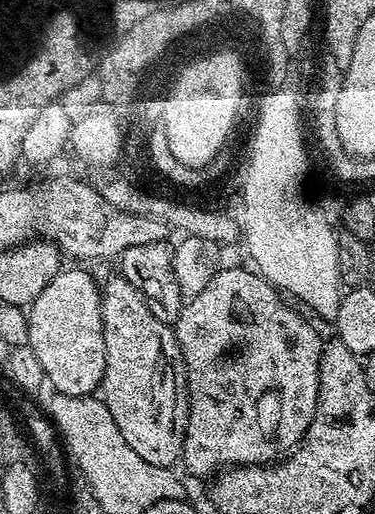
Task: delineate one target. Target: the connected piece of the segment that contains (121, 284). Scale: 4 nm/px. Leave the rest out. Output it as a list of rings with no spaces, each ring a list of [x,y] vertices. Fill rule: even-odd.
[[[122,274],[109,277],[107,285],[105,283],[102,285],[101,295],[103,297],[101,302],[101,322],[103,323],[103,333],[105,334],[105,374],[101,385],[103,405],[107,407],[109,414],[113,414],[113,422],[117,422],[117,430],[121,430],[121,435],[125,438],[125,442],[129,442],[129,446],[133,446],[133,450],[137,450],[137,454],[141,454],[141,458],[145,458],[145,462],[153,462],[153,466],[171,468],[180,463],[183,455],[183,443],[187,433],[187,419],[189,418],[189,406],[191,405],[191,398],[187,395],[187,367],[183,361],[181,346],[175,337],[175,329],[172,325],[161,322],[161,318],[157,318],[153,314],[153,310],[149,310],[147,299],[139,293],[137,286],[133,286],[133,282],[126,280]]]

